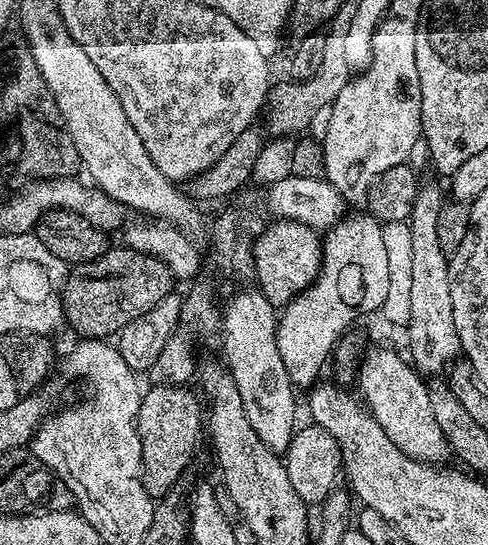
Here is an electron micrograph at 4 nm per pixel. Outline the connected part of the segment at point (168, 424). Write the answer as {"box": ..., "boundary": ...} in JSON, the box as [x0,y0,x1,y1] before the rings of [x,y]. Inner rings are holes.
{"box":[137,385,205,497],"boundary":[[[155,385],[152,386],[152,391],[149,390],[144,394],[143,400],[141,401],[141,405],[139,406],[139,412],[137,413],[137,433],[141,437],[141,457],[143,458],[143,484],[145,485],[145,489],[149,494],[153,497],[162,497],[167,494],[168,491],[172,490],[176,486],[175,482],[178,481],[179,478],[182,477],[183,474],[187,471],[187,466],[191,463],[191,458],[195,455],[195,450],[199,447],[199,438],[204,438],[205,435],[205,407],[201,402],[200,396],[198,394],[195,395],[190,390],[192,389],[190,386],[184,385],[181,387],[168,387],[166,385]]]}

